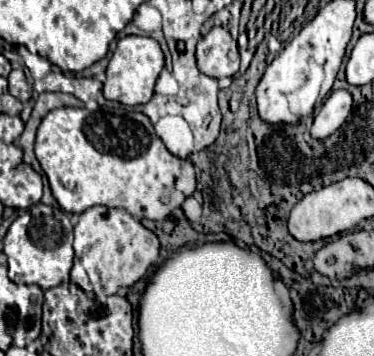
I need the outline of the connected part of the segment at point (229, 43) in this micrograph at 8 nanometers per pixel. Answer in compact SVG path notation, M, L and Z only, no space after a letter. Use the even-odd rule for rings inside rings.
M213 27L197 43L197 67L209 77L233 77L239 71L237 41L223 27Z

